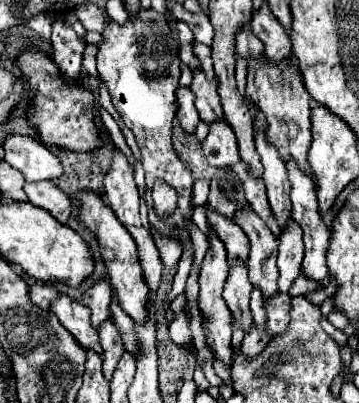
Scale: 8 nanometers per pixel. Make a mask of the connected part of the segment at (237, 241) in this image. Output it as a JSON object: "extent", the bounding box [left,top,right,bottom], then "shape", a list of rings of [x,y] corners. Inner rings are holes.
{"extent":[207,209,249,269],"shape":[[[207,209],[207,219],[217,229],[217,235],[221,237],[221,241],[225,243],[229,269],[233,265],[237,265],[239,261],[247,261],[249,239],[243,233],[243,229],[239,225],[235,225],[233,221],[225,221],[225,217],[221,217],[219,213],[213,213],[211,209]]]}

